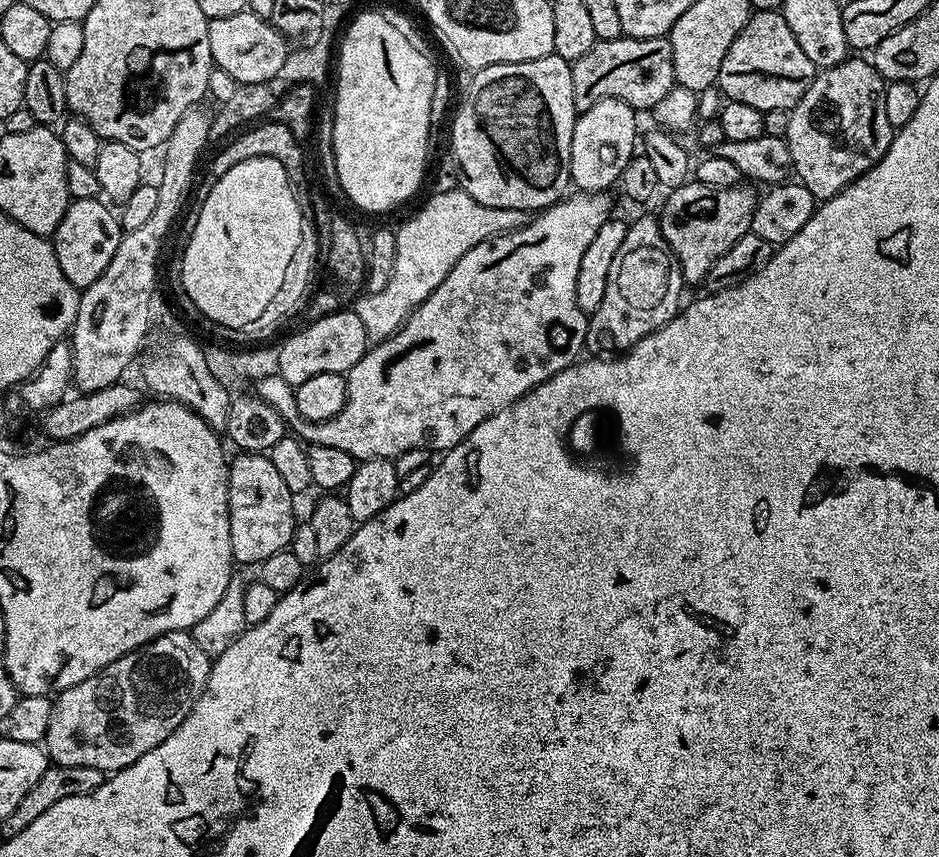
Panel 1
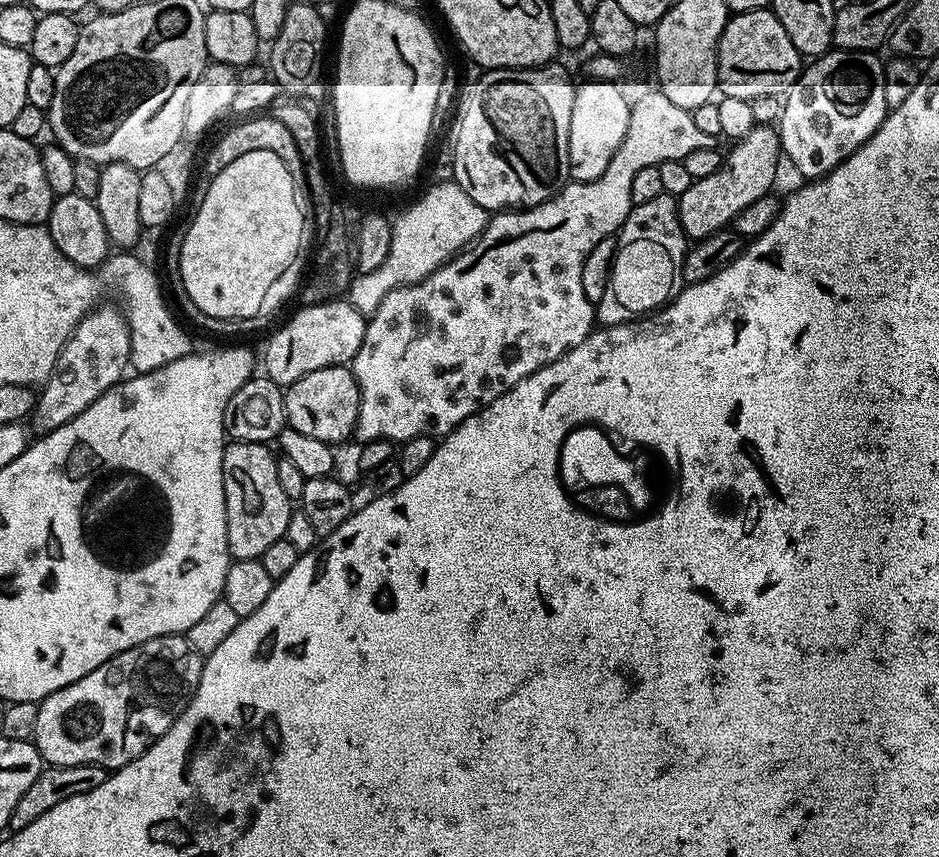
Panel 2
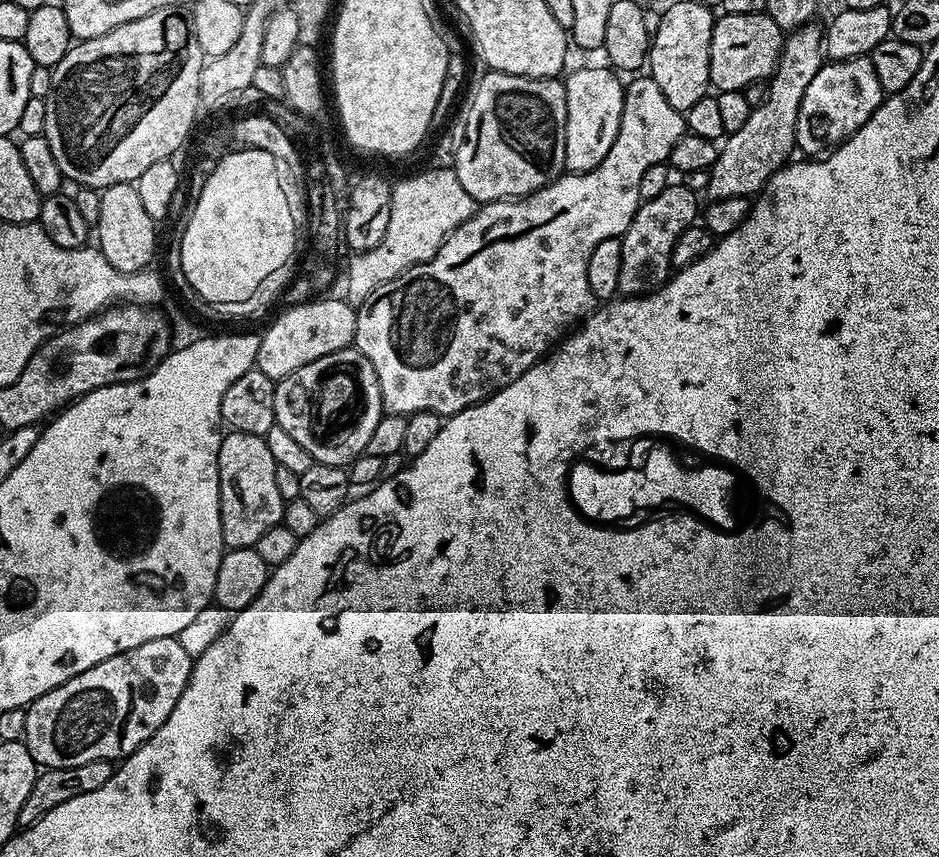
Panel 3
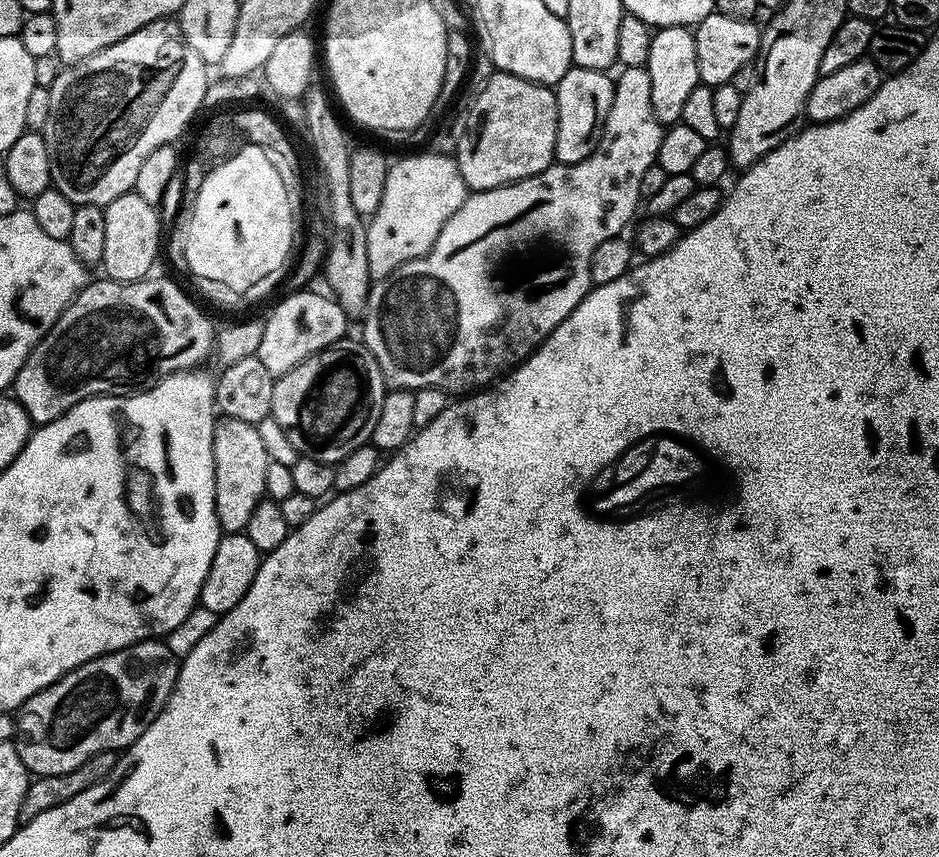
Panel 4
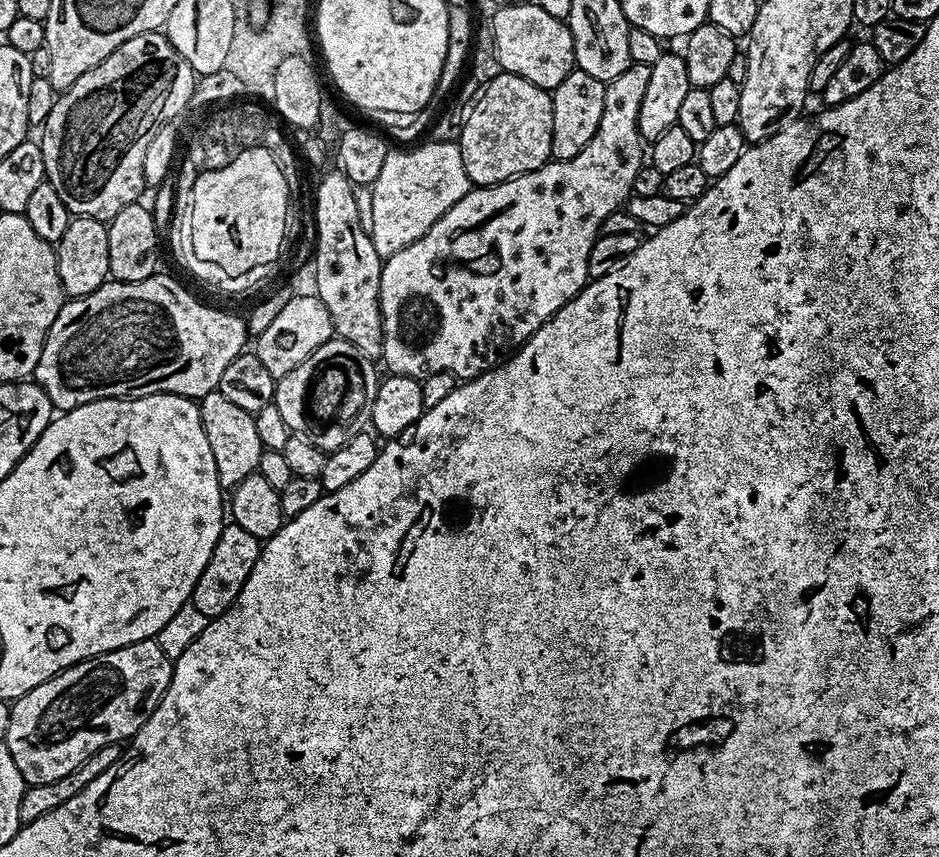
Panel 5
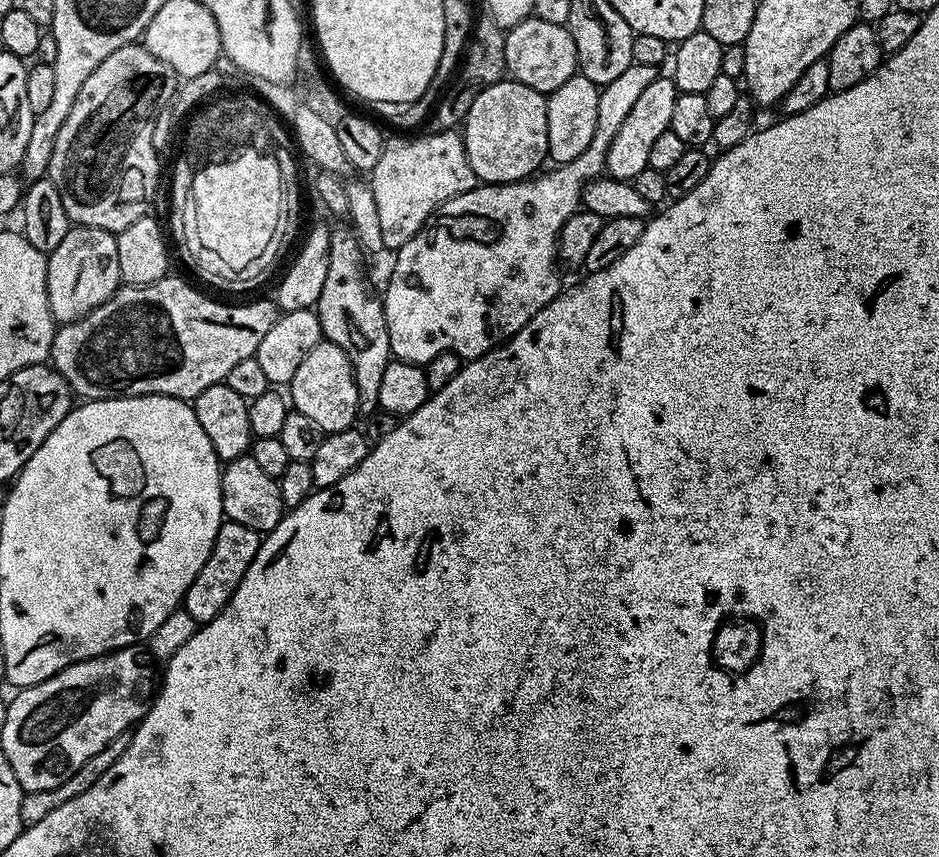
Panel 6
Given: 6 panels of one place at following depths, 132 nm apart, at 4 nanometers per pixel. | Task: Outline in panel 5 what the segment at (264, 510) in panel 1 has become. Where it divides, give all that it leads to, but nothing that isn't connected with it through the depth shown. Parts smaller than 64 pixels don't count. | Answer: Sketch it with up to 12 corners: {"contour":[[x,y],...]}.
{"contour":[[219,390],[198,403],[221,489],[257,475],[255,415]]}

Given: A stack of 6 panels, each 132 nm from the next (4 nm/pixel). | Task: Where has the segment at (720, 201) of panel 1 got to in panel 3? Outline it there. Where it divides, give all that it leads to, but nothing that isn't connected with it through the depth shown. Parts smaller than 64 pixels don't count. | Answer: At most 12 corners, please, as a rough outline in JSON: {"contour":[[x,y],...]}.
{"contour":[[824,33],[785,35],[764,101],[719,145],[709,201],[755,197],[796,148]]}

